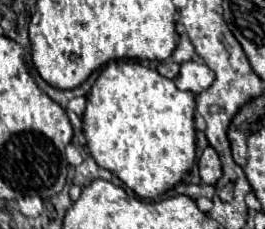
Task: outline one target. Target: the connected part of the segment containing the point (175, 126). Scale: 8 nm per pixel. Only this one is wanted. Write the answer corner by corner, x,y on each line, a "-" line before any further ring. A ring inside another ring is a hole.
113,60
109,62
95,86
87,96
87,110
83,114
83,134
95,162
113,172
127,188
131,188
139,198
155,200
175,184
181,182
195,162
195,94
183,92
175,86
173,80
161,76
157,70
151,70
134,60

